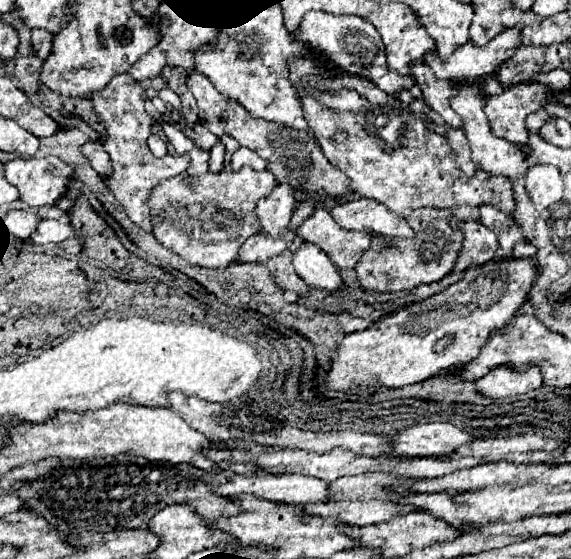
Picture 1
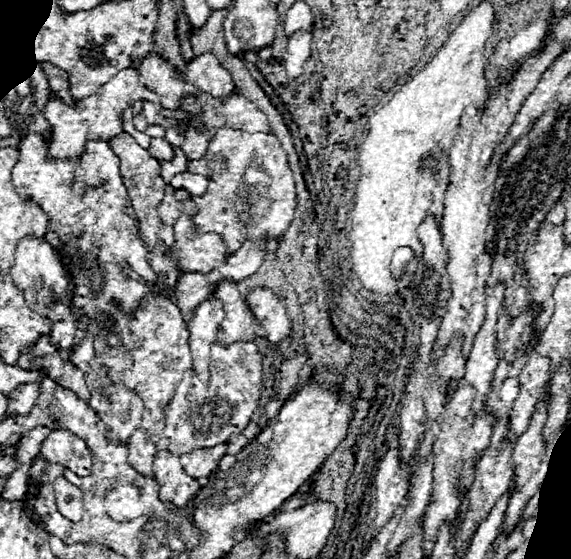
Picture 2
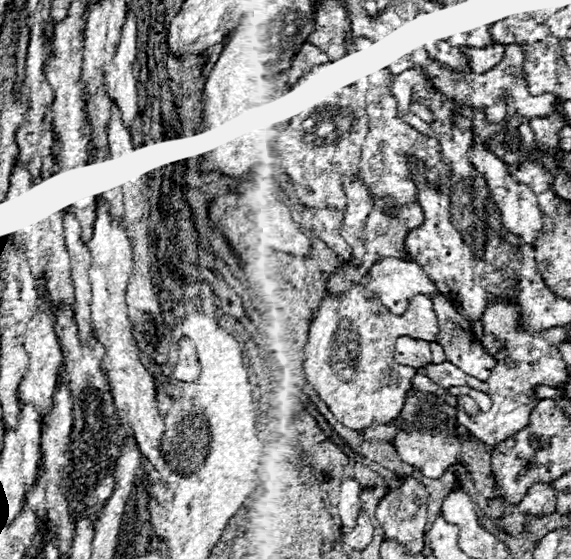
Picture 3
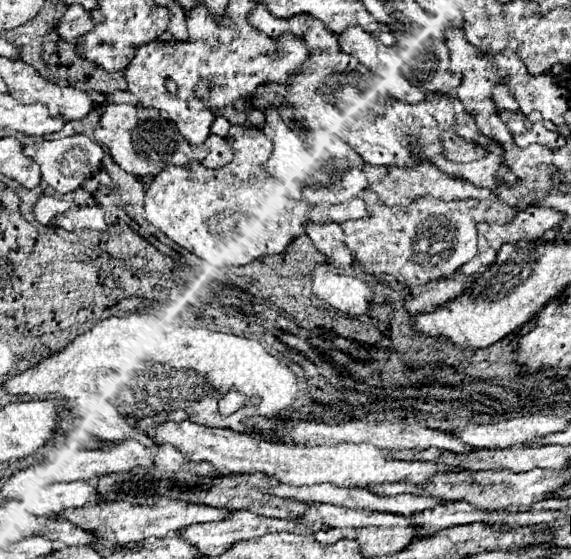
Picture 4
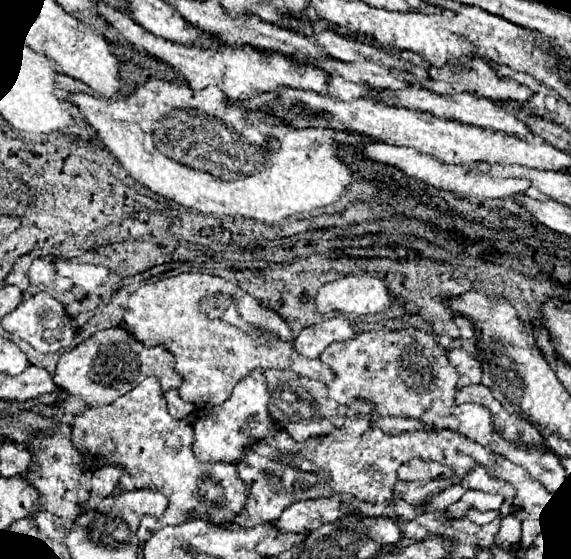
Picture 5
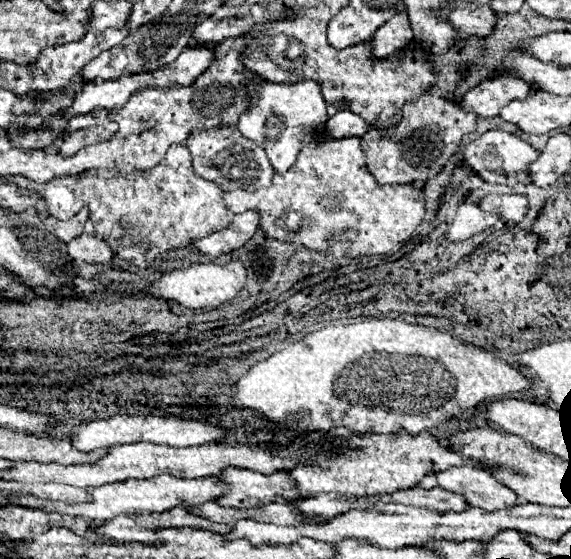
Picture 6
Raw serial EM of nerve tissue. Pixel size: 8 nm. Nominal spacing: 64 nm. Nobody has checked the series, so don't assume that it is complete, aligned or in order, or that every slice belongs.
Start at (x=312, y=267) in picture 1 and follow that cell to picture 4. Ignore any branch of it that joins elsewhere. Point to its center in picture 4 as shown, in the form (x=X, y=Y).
(x=351, y=295)

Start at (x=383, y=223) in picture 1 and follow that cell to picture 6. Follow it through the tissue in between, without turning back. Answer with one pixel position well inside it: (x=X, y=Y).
(x=329, y=202)

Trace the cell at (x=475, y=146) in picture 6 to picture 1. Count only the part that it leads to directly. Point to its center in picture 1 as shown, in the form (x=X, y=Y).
(x=41, y=182)

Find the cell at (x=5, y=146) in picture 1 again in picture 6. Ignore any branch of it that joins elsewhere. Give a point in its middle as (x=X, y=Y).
(x=540, y=113)

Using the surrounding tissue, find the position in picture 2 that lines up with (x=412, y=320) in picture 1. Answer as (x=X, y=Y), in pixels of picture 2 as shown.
(x=290, y=413)

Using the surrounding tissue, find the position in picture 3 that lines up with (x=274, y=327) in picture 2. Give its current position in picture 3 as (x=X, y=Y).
(x=283, y=228)

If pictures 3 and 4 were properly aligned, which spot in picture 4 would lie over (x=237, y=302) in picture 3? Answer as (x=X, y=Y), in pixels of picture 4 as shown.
(x=289, y=341)

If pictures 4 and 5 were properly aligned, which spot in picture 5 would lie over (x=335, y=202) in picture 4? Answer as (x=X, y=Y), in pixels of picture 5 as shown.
(x=312, y=375)

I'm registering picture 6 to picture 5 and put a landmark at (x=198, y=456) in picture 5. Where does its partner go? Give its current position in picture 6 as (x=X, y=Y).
(x=314, y=85)

